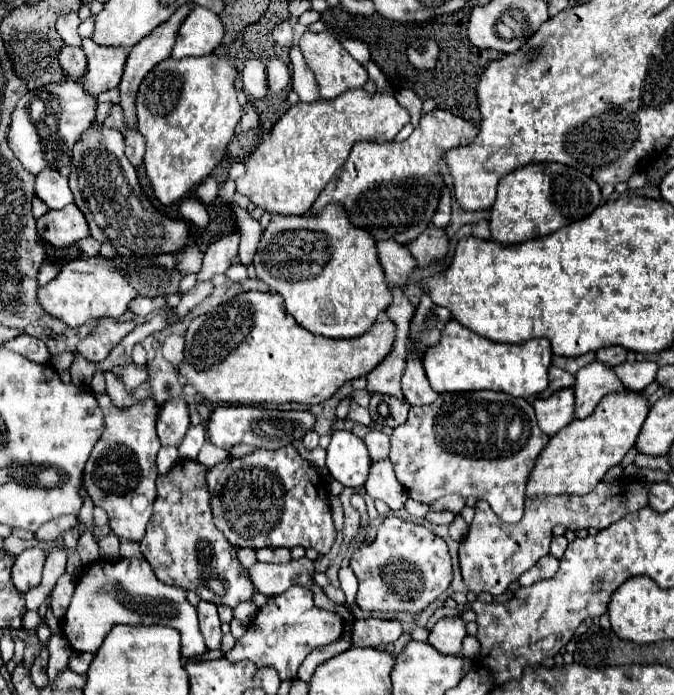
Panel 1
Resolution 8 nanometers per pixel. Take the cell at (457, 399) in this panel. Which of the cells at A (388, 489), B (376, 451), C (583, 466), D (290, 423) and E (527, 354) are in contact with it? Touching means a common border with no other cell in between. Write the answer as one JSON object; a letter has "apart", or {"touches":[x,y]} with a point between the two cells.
{"A":{"touches":[397,478]},"B":{"touches":[389,448]},"C":{"touches":[532,469]},"D":"apart","E":{"touches":[488,390]}}

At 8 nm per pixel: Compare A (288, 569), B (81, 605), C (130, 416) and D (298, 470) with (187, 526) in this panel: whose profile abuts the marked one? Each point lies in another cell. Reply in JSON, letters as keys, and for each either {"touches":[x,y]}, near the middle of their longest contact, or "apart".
{"A":{"touches":[252,581]},"B":{"touches":[160,579]},"C":{"touches":[152,510]},"D":{"touches":[212,513]}}

